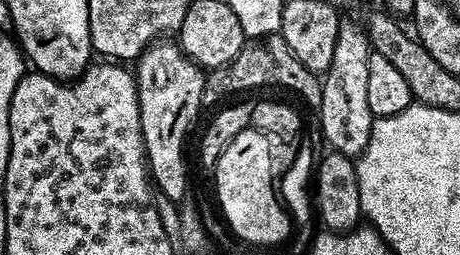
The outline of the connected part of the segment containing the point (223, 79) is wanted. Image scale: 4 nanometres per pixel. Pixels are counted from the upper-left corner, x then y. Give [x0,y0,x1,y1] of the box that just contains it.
[201,34,321,110]

